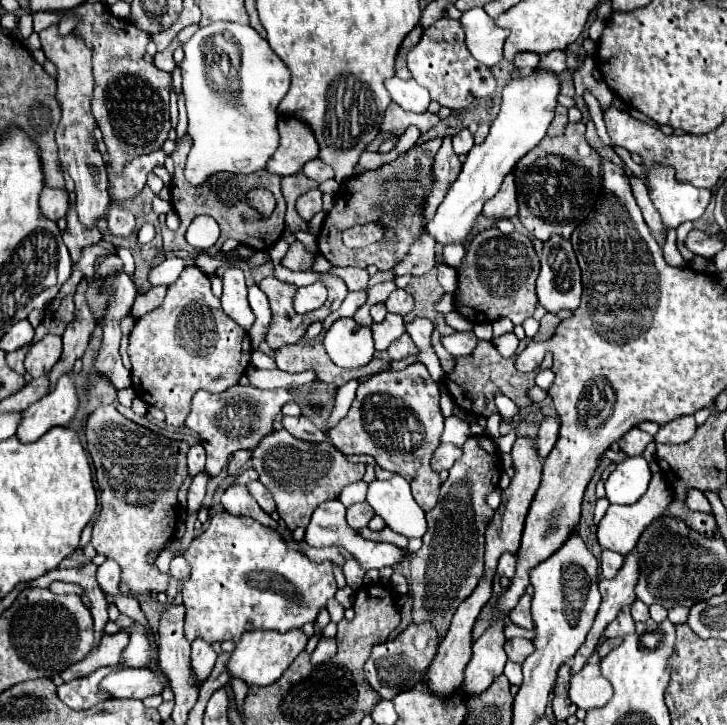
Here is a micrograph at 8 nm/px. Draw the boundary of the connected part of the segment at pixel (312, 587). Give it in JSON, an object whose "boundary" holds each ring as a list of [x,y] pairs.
{"boundary":[[[221,511],[211,519],[209,527],[191,541],[189,549],[185,551],[185,557],[191,563],[191,575],[183,583],[181,595],[183,605],[187,609],[185,635],[189,641],[193,641],[195,637],[203,637],[209,643],[239,643],[245,631],[273,629],[285,633],[291,629],[299,629],[305,623],[313,623],[319,611],[337,591],[331,561],[315,563],[307,555],[301,555],[299,551],[291,549],[277,531],[259,525],[249,517],[233,517],[227,511]]]}

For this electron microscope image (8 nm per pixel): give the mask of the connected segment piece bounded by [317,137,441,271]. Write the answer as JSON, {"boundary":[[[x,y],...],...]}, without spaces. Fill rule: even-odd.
{"boundary":[[[441,137],[433,139],[431,143],[421,143],[411,147],[409,151],[397,155],[397,159],[381,165],[375,171],[367,171],[355,177],[349,177],[341,189],[335,193],[335,207],[327,213],[325,223],[321,227],[321,233],[317,237],[319,251],[325,259],[329,259],[337,267],[369,267],[375,265],[381,271],[391,271],[411,249],[411,245],[421,237],[421,223],[423,223],[423,209],[429,191],[435,183],[435,171],[433,161],[441,147]],[[403,219],[411,219],[411,227],[403,225]],[[363,223],[381,223],[385,227],[385,237],[377,241],[375,245],[363,247],[363,249],[349,249],[341,241],[341,233],[353,225]],[[395,227],[399,231],[395,233]]]}

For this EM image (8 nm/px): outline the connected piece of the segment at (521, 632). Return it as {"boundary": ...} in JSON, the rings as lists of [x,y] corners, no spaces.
{"boundary":[[[507,623],[505,625],[505,639],[511,639],[511,637],[527,637],[527,639],[533,639],[533,631],[527,631],[527,629],[521,629],[513,623]]]}

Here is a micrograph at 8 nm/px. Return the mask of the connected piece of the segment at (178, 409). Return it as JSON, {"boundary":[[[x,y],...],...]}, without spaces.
{"boundary":[[[185,267],[177,283],[169,285],[163,305],[135,321],[129,337],[129,357],[133,365],[131,379],[137,397],[161,409],[167,415],[167,425],[181,427],[185,423],[185,415],[189,413],[191,397],[197,389],[221,393],[239,381],[251,359],[251,341],[247,331],[221,309],[219,299],[211,293],[209,277],[199,267]]]}

